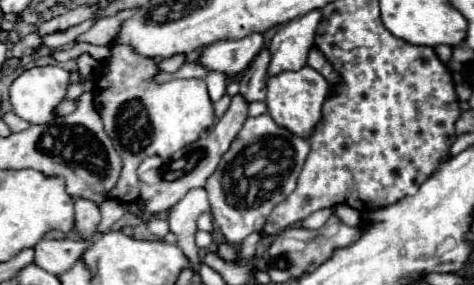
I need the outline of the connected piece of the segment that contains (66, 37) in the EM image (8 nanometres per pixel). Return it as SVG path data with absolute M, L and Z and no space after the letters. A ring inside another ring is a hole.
M88 19L88 21L84 21L84 23L76 25L76 27L70 27L68 31L60 31L60 33L54 33L54 35L46 35L46 37L44 37L46 41L42 39L42 45L44 45L44 47L50 47L52 53L54 53L54 51L62 49L64 45L72 43L80 33L88 31L92 25L94 25L94 19Z

